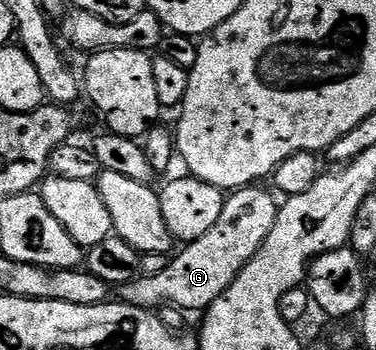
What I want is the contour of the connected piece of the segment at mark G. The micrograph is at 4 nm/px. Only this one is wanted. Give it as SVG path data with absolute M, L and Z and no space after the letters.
M253 185L231 192L224 200L218 225L214 225L214 229L210 229L206 237L180 249L184 251L177 250L171 260L173 263L162 268L157 275L145 274L133 279L131 283L123 284L119 288L119 298L134 307L145 309L159 309L171 305L185 313L207 311L211 303L222 297L222 293L226 293L234 277L242 273L254 253L258 253L262 241L270 237L270 229L274 229L278 199L271 190L263 191L262 188L263 186Z

